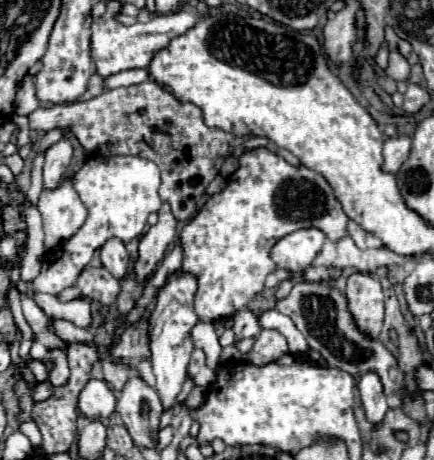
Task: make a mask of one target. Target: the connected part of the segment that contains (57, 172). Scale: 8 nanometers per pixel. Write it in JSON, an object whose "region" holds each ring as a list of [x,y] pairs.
{"region":[[[62,128],[62,138],[46,150],[44,162],[44,186],[56,186],[66,172],[66,166],[72,160],[72,142],[68,138],[68,128]]]}

